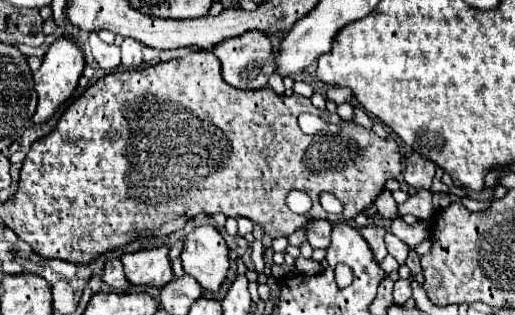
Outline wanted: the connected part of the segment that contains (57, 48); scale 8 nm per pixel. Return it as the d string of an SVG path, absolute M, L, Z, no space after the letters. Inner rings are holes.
M59 36L47 50L43 64L37 72L33 72L33 80L35 80L35 92L39 96L39 104L37 104L37 112L33 116L35 124L45 122L47 118L53 116L53 112L59 108L59 104L63 104L73 90L77 88L77 80L81 78L85 68L85 58L83 58L83 50L77 44L75 38L71 36Z

